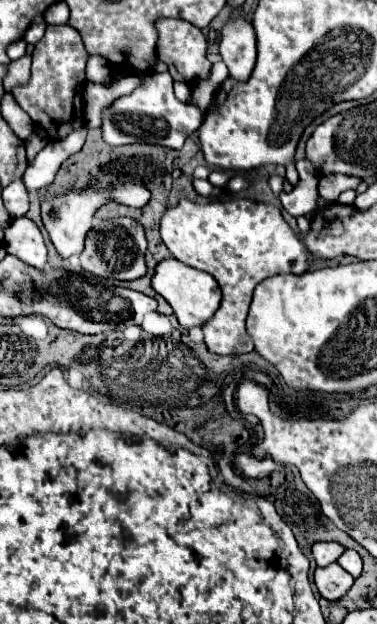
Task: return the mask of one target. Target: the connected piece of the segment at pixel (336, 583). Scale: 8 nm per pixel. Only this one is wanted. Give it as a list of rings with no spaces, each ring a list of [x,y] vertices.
[[[330,563],[328,567],[316,567],[314,583],[324,599],[336,601],[350,591],[354,577],[348,575],[348,571],[344,571],[338,563]]]

